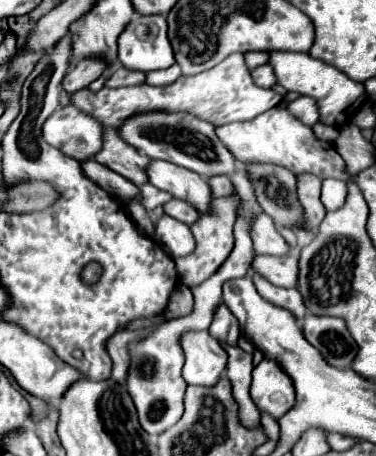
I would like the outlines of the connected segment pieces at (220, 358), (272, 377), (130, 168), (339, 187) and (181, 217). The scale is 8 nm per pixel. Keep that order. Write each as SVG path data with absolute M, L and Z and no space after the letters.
M189 331L181 337L185 351L183 379L189 385L217 385L227 369L227 351L207 331Z
M263 359L253 369L251 399L261 413L269 413L275 421L279 421L293 407L295 389L275 361Z
M119 137L105 139L105 149L101 153L97 153L95 161L99 161L101 165L109 167L111 171L123 175L137 187L141 187L149 181L147 167L151 163L151 159L147 155L141 155L135 147L129 147L129 143L125 143Z
M325 179L323 181L321 203L327 207L327 211L339 209L345 203L345 195L347 195L345 181L341 181L341 179Z
M171 199L169 203L165 203L165 205L163 205L163 211L165 211L169 217L173 217L173 219L185 223L185 225L193 225L193 223L199 219L199 213L197 213L189 203L177 201L177 199Z

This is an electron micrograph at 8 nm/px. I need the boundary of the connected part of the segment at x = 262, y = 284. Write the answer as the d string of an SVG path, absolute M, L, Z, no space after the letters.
M251 273L251 279L253 279L253 283L255 283L255 287L257 287L257 291L259 291L259 295L263 299L271 301L273 305L279 305L279 307L291 311L297 319L303 319L305 317L307 309L305 309L303 299L301 299L301 295L299 295L297 289L281 289L281 287L275 287L265 277L261 277L259 273Z

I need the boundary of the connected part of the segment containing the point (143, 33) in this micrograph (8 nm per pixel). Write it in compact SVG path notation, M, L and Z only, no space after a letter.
M139 15L137 19L129 21L129 25L119 35L119 61L123 67L137 71L153 71L173 65L175 59L171 43L167 39L165 15Z

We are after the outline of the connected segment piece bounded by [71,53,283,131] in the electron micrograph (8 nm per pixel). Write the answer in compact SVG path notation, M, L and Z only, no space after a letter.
M231 53L219 65L215 65L203 73L191 75L191 77L181 75L175 83L165 85L165 87L153 87L153 85L143 83L143 85L119 87L119 89L103 87L97 93L91 93L89 89L81 89L81 93L71 95L71 101L77 109L95 117L97 121L101 121L101 125L113 127L117 131L123 127L123 123L127 119L131 119L135 115L143 115L143 113L155 113L155 111L191 113L195 117L219 127L219 125L227 125L233 121L253 119L253 117L265 113L267 109L279 105L281 99L283 97L279 93L275 93L273 89L263 89L253 83L249 69L243 61L243 53Z

